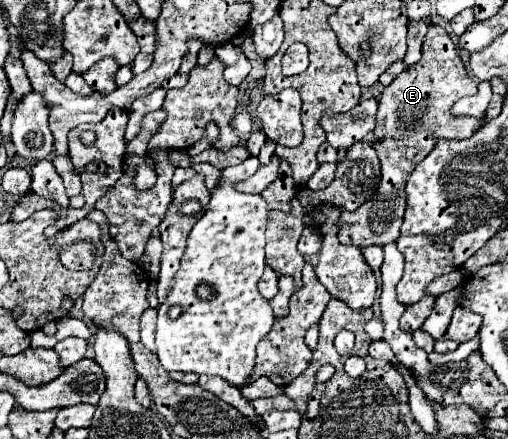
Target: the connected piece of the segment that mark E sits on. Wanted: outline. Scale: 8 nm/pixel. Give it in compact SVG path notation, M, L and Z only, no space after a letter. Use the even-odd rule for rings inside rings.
M428 25L428 31L430 33L426 33L422 43L422 59L416 65L404 69L402 75L384 87L380 95L372 147L380 159L382 181L374 199L366 201L354 213L342 211L338 221L338 239L344 245L366 247L370 243L394 243L400 235L406 207L404 185L414 167L434 149L438 137L448 140L470 138L486 123L485 117L482 120L472 116L454 119L450 115L450 107L458 97L476 95L478 83L466 73L450 35L444 33L440 25Z

